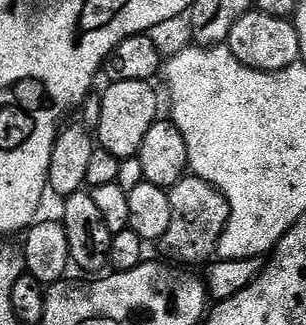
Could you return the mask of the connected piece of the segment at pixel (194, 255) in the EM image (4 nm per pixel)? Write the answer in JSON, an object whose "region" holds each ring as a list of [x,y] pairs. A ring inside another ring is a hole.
{"region":[[[185,175],[169,191],[169,211],[169,228],[157,243],[157,249],[164,253],[162,256],[168,262],[178,263],[183,267],[202,266],[210,262],[216,256],[219,240],[229,219],[229,203],[223,192],[205,179]]]}

